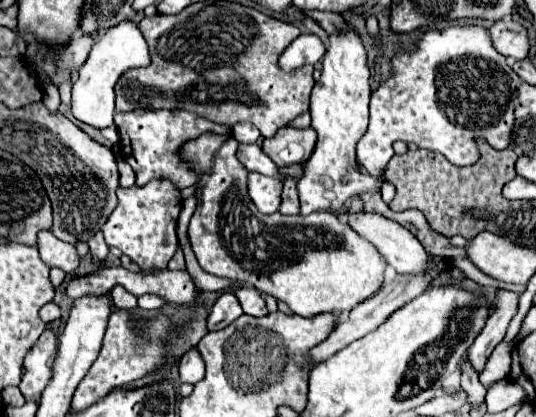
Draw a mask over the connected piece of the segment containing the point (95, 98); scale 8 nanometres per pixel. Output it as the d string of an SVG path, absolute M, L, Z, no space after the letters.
M123 21L113 29L107 29L91 47L91 53L83 67L79 69L79 79L73 83L73 99L71 99L71 115L97 129L105 129L113 125L113 113L115 113L115 83L121 77L125 69L133 67L145 67L149 65L149 53L145 39L141 37L141 31L137 29L137 23Z

